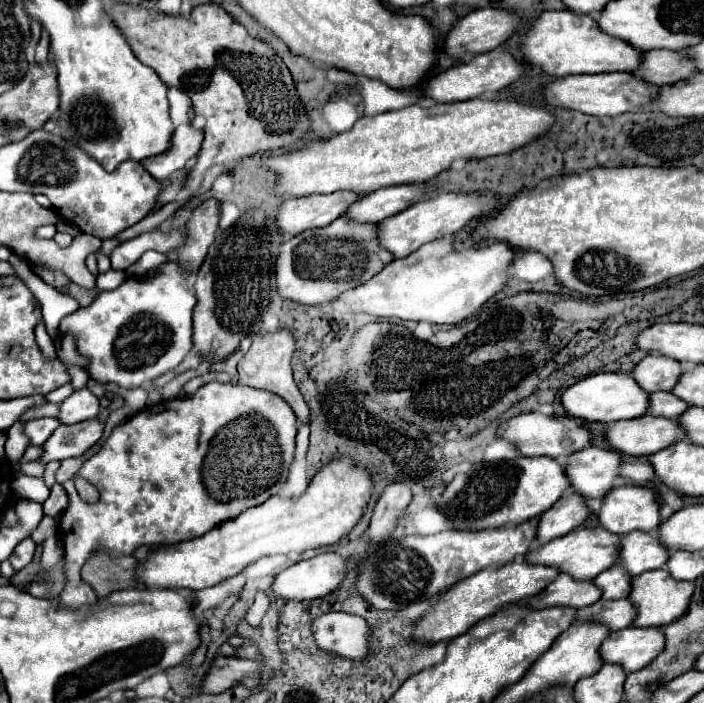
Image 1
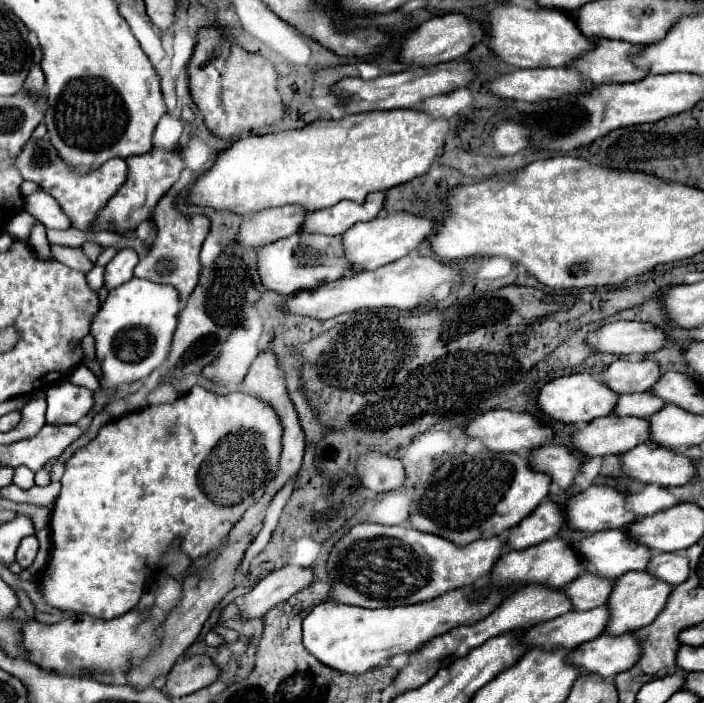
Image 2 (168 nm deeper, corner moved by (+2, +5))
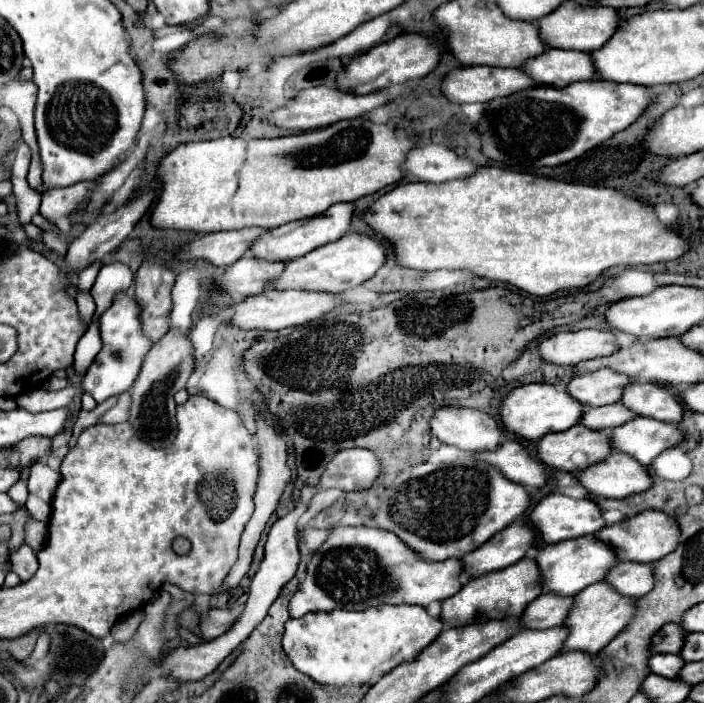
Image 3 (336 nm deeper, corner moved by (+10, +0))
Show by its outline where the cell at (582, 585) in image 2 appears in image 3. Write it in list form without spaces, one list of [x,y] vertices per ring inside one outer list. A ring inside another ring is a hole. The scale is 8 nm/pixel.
[[[546,592],[532,604],[528,604],[524,614],[520,616],[520,624],[524,628],[536,628],[536,630],[562,626],[564,618],[568,618],[568,612],[572,610],[572,602],[574,602],[572,596],[560,598],[560,594]]]

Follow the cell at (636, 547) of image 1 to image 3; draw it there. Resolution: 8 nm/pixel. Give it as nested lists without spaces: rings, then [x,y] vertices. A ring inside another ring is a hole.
[[[580,536],[574,540],[548,544],[536,556],[536,564],[542,572],[546,590],[556,592],[560,596],[576,596],[586,586],[604,580],[604,574],[608,574],[608,570],[612,570],[612,566],[616,566],[616,562],[618,562],[618,558],[616,558],[616,554],[612,554],[612,548],[594,536]]]

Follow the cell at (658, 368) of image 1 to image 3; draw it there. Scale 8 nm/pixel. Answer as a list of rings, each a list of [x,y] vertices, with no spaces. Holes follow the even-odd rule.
[[[600,368],[590,374],[576,376],[566,386],[566,390],[588,408],[588,404],[606,406],[606,404],[618,402],[630,384],[632,384],[632,380],[626,374],[620,374],[620,372],[614,372],[608,368]]]

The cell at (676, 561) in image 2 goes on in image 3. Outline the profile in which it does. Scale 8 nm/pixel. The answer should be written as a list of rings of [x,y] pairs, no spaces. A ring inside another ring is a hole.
[[[618,562],[606,576],[606,582],[612,584],[622,596],[640,598],[656,586],[656,578],[652,578],[650,564],[638,562]]]

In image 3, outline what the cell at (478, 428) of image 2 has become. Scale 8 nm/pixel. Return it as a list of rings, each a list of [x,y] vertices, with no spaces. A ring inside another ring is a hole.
[[[440,408],[432,416],[430,426],[440,442],[464,452],[496,450],[504,442],[498,422],[490,414],[472,408]]]

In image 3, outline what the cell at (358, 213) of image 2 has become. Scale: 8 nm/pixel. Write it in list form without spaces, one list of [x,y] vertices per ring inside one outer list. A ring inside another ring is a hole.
[[[340,202],[336,206],[330,206],[324,214],[320,214],[316,218],[306,218],[306,220],[300,220],[300,222],[288,222],[284,226],[278,226],[276,230],[268,230],[266,234],[262,234],[254,242],[254,246],[250,248],[250,256],[262,258],[262,260],[270,260],[270,262],[294,260],[298,256],[304,256],[310,250],[314,250],[314,248],[318,248],[322,244],[334,242],[340,236],[344,236],[350,230],[350,222],[352,222],[354,210],[356,210],[354,202]]]

